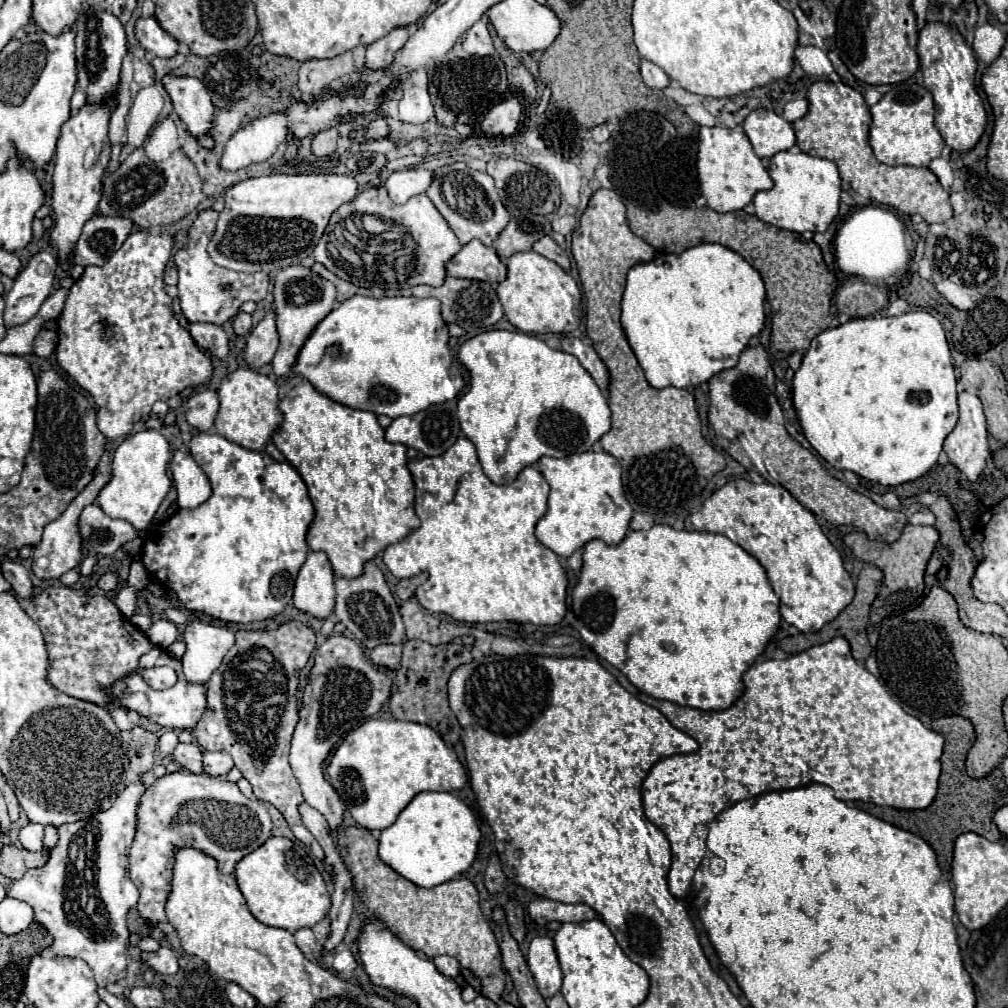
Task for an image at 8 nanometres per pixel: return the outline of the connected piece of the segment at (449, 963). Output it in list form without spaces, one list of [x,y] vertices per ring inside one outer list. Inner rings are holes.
[[[435,956],[433,962],[435,962],[437,970],[441,974],[445,974],[445,976],[453,978],[455,974],[459,974],[459,962],[455,958],[451,958],[451,956]]]

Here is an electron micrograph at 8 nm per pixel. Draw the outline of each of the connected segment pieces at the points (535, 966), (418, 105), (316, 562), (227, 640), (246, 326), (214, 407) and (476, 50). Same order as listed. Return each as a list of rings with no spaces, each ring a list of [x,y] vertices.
[[[537,936],[531,940],[529,952],[527,952],[527,964],[537,982],[541,996],[543,998],[555,996],[561,988],[563,974],[557,960],[555,944],[549,936]]]
[[[426,69],[416,71],[405,84],[403,100],[399,102],[399,118],[407,124],[423,124],[435,118]]]
[[[309,552],[295,580],[293,604],[315,618],[327,618],[335,606],[335,574],[325,552]]]
[[[193,620],[183,634],[187,652],[181,658],[189,682],[209,682],[227,650],[235,644],[235,634],[211,622]]]
[[[239,312],[233,318],[233,330],[237,336],[247,336],[251,332],[251,316],[245,312]]]
[[[203,388],[201,392],[193,394],[185,404],[183,404],[183,412],[187,422],[201,430],[207,432],[213,426],[213,420],[219,412],[219,396],[213,388]]]
[[[475,22],[463,36],[463,50],[473,56],[491,56],[495,52],[493,38],[485,22]]]

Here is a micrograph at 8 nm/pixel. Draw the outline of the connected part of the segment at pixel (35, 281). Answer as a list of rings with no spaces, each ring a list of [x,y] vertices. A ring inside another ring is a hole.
[[[49,252],[35,254],[19,272],[11,292],[5,294],[5,328],[29,322],[47,300],[57,270],[57,258]]]

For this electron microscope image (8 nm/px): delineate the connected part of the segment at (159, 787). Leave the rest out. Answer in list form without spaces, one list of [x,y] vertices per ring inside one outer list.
[[[177,770],[173,774],[165,774],[159,778],[141,798],[137,810],[137,836],[131,844],[129,852],[129,866],[131,866],[131,880],[139,888],[139,904],[137,910],[149,922],[165,920],[165,900],[169,896],[169,882],[173,870],[173,854],[183,846],[195,846],[205,854],[213,856],[219,862],[219,870],[223,874],[235,874],[235,866],[241,858],[249,852],[255,852],[265,840],[271,838],[273,822],[265,808],[265,804],[257,798],[247,798],[241,794],[239,786],[229,782],[227,778],[217,778],[209,774],[191,774],[187,770]]]

